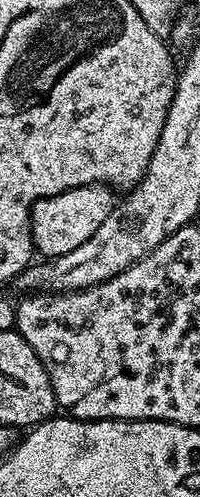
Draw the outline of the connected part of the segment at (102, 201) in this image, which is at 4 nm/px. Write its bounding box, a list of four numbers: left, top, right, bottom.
[31,184,115,259]

